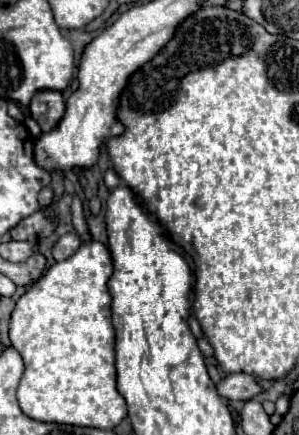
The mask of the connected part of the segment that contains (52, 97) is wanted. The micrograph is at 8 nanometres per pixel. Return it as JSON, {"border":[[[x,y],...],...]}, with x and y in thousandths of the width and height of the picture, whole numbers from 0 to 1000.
{"border":[[[127,209],[100,237],[100,264],[134,287],[140,306],[187,297],[214,269],[214,228],[194,209]]]}

